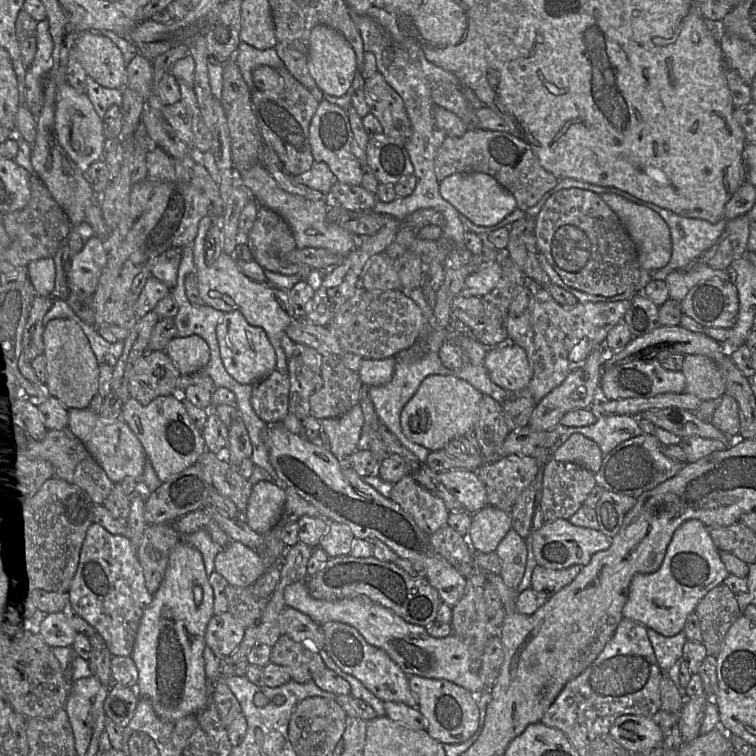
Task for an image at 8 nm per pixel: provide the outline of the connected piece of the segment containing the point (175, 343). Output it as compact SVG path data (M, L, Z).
M199 335L176 336L167 344L165 352L185 375L204 371L210 360L210 348Z

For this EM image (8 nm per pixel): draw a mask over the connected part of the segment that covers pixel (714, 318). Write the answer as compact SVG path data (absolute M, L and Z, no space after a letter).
M712 278L694 286L680 305L683 314L705 328L731 329L739 314L738 290L732 280Z

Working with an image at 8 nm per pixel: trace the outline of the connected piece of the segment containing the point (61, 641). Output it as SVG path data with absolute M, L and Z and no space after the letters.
M63 611L48 612L41 616L38 630L50 647L72 646L77 634Z

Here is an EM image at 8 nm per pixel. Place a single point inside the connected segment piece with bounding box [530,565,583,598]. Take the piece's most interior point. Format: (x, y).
(546, 581)

